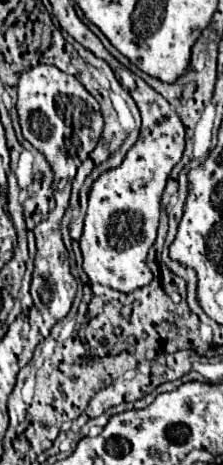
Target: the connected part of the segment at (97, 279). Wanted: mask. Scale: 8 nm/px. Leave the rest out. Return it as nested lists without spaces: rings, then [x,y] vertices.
[[[150,85],[146,93],[136,97],[136,101],[146,99],[148,103],[136,103],[142,113],[142,131],[138,139],[140,145],[134,145],[128,151],[120,167],[102,173],[94,181],[88,195],[88,213],[80,239],[84,257],[82,269],[90,281],[122,293],[130,293],[152,281],[146,255],[156,241],[160,197],[172,167],[182,159],[184,153],[184,125],[176,111]]]

